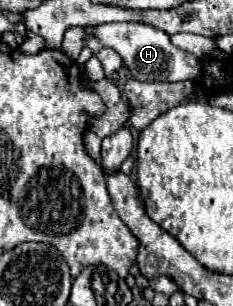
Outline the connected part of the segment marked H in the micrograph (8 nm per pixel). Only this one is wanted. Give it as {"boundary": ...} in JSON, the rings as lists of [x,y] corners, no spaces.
{"boundary":[[[103,23],[103,25],[87,25],[87,27],[69,27],[63,37],[63,53],[77,61],[85,41],[89,37],[97,37],[103,47],[115,49],[129,73],[139,81],[185,81],[195,79],[199,75],[199,59],[169,41],[169,35],[161,29],[155,29],[147,23]]]}

